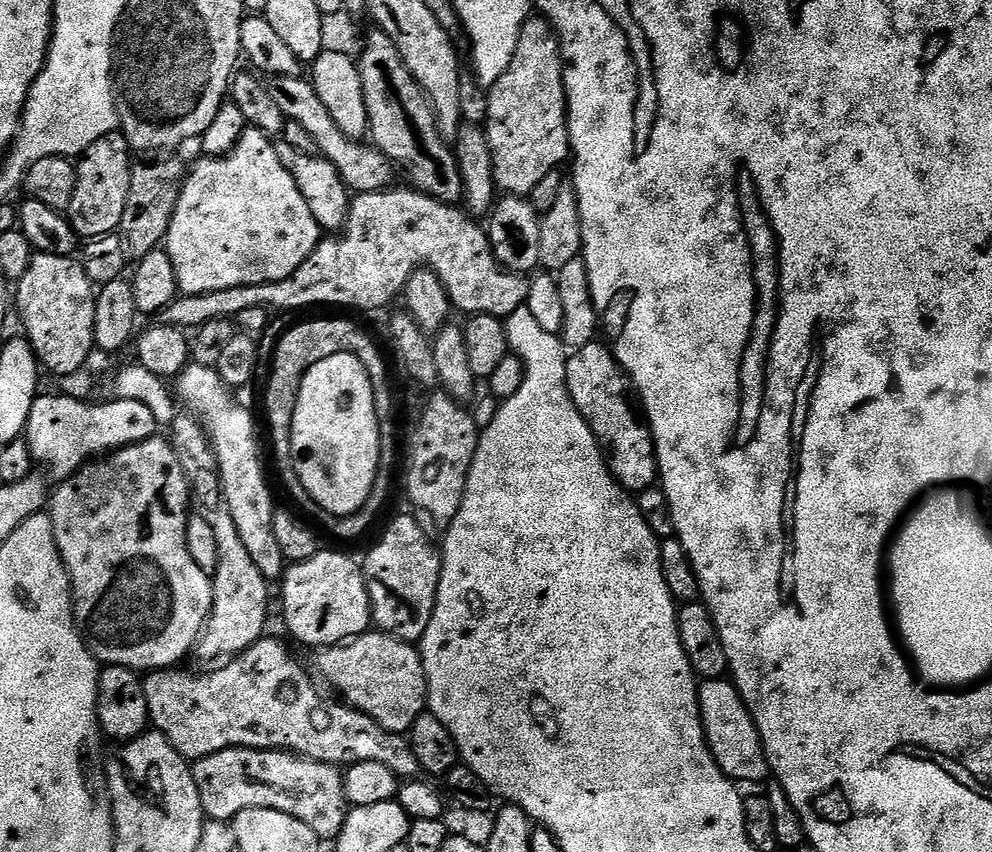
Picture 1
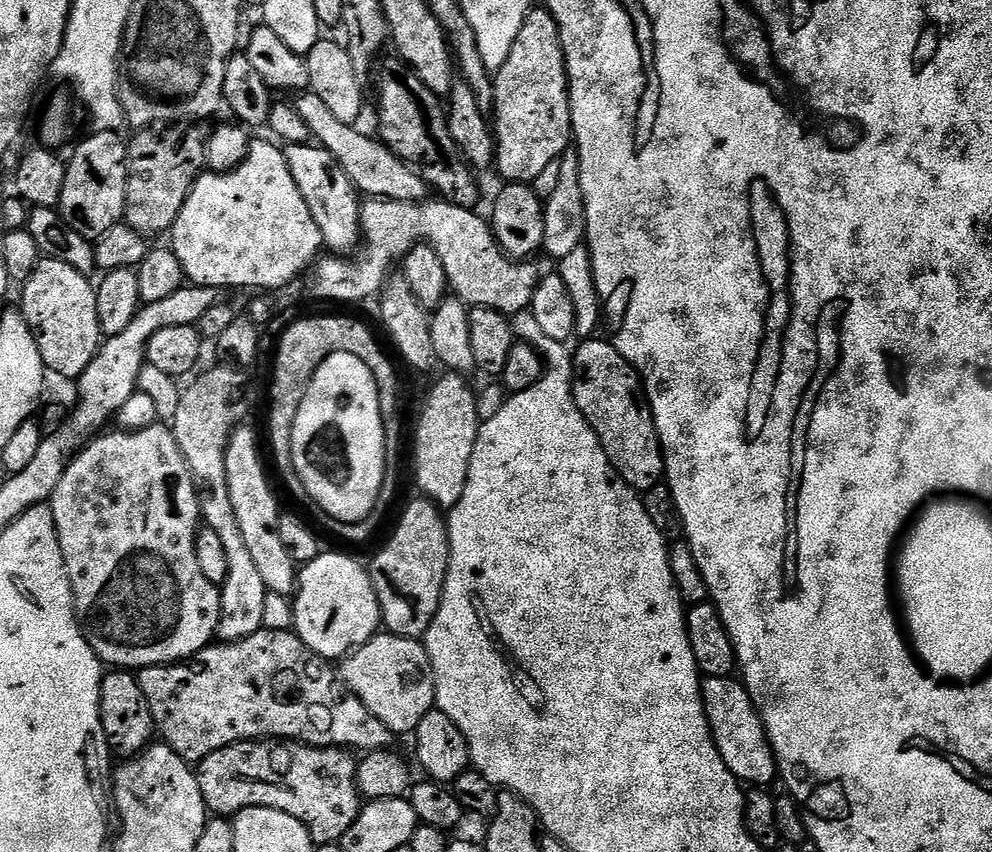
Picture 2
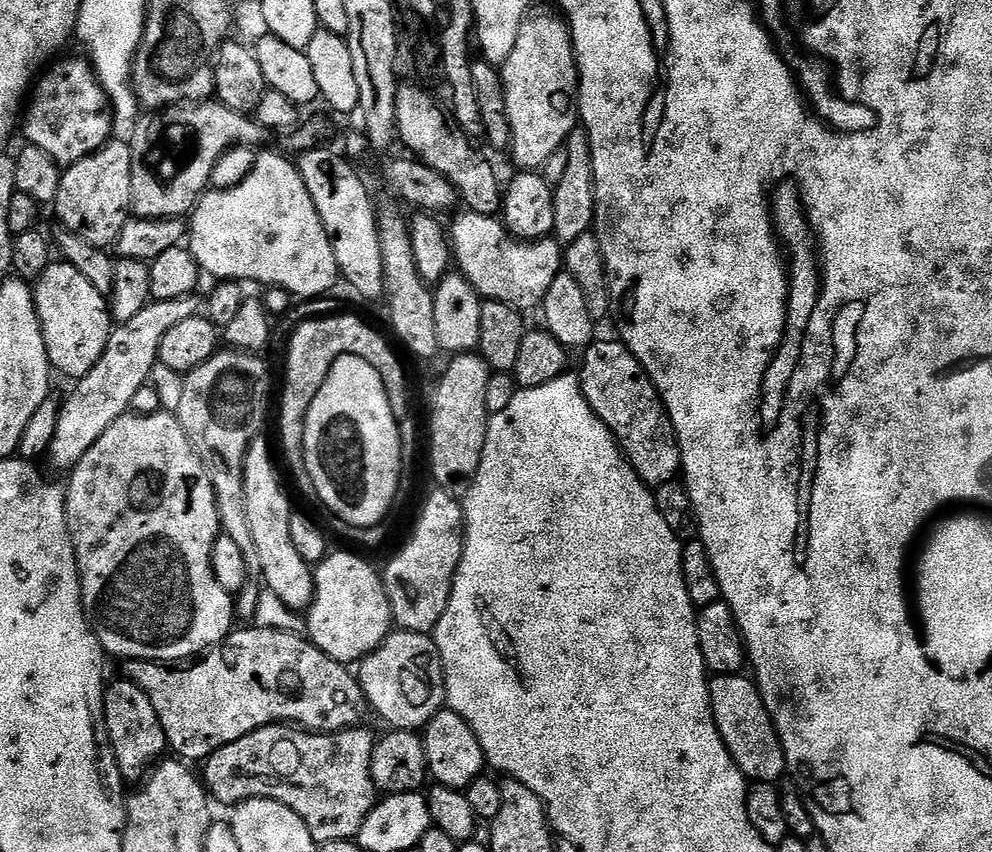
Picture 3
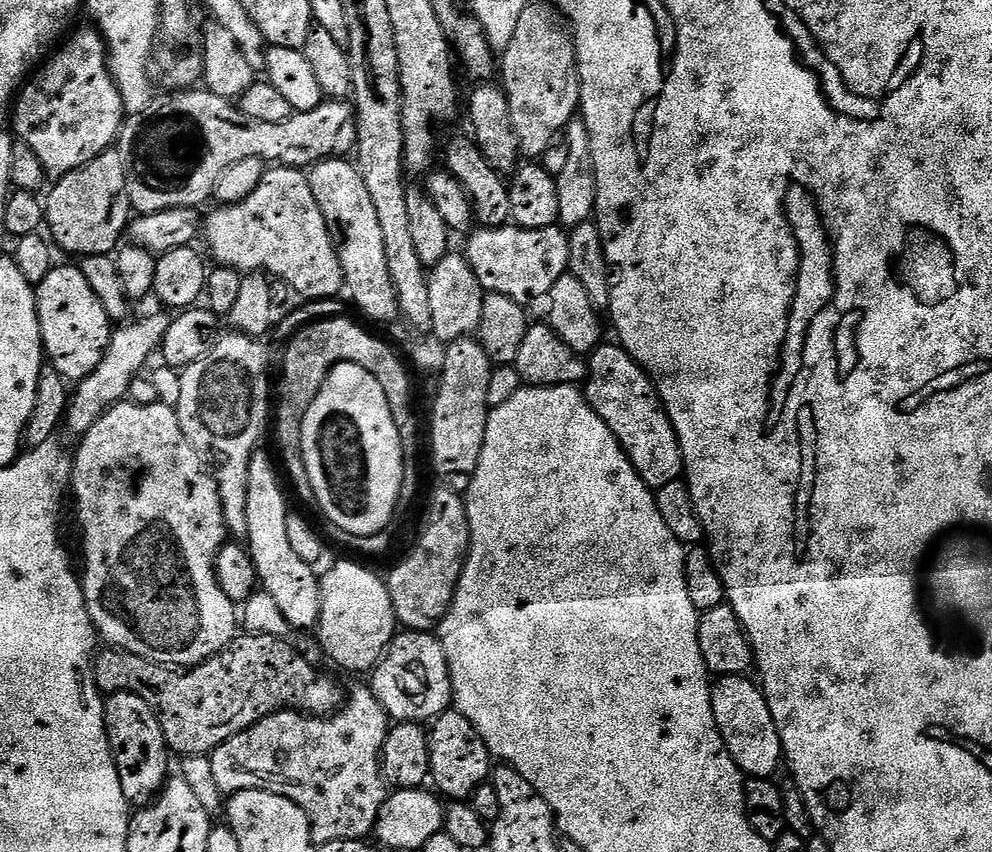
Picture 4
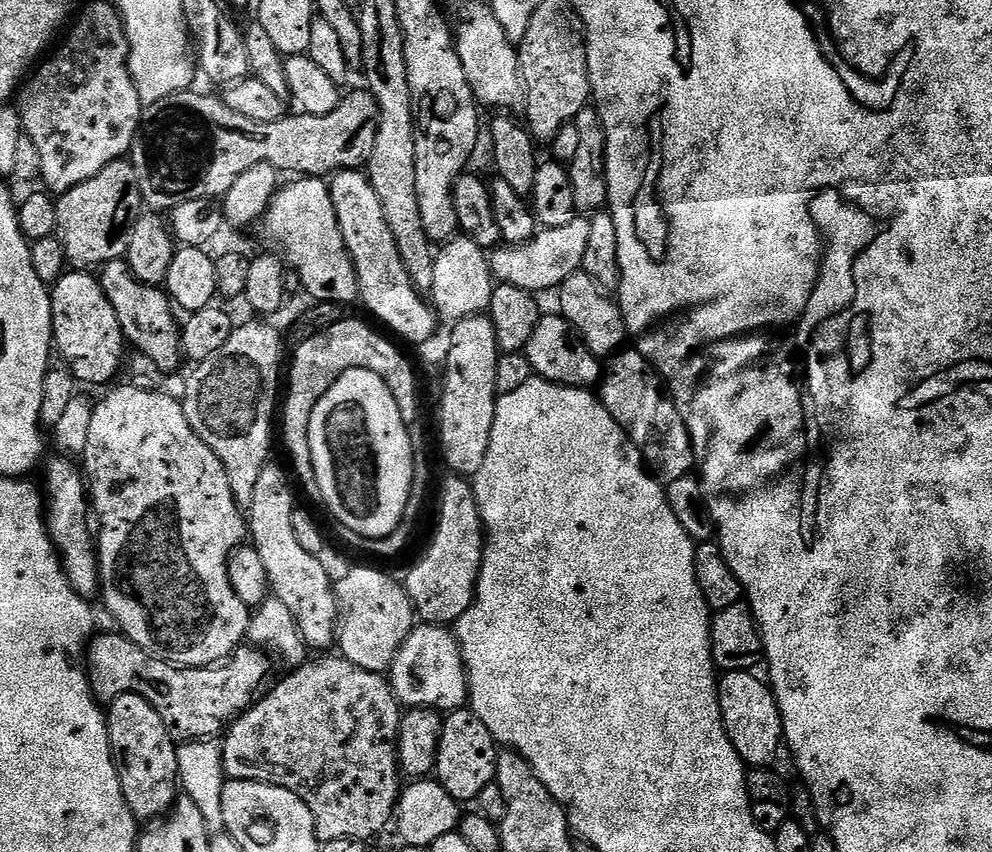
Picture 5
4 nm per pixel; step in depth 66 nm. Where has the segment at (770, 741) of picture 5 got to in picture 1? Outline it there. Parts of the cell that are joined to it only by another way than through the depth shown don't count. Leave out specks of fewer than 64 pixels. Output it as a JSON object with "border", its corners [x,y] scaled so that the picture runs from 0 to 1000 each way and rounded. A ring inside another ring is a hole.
{"border":[[[737,797],[711,798],[705,804],[706,842],[710,849],[710,860],[716,880],[726,903],[736,915],[762,920],[765,915],[775,914],[776,903],[770,884],[770,872],[764,862],[764,852],[758,835],[746,818],[746,811]]]}

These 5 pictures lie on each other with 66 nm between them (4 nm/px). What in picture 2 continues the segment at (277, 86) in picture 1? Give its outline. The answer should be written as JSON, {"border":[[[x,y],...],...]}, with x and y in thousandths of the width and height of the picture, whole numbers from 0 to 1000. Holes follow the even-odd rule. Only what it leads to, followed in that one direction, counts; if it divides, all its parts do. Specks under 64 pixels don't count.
{"border":[[[313,106],[307,107],[301,117],[300,128],[304,138],[308,141],[318,168],[324,174],[333,176],[333,181],[341,185],[345,200],[349,200],[360,227],[371,232],[400,235],[414,239],[425,239],[432,234],[433,219],[430,212],[423,208],[423,203],[415,194],[401,187],[378,158],[370,160],[369,156],[362,155],[362,149],[344,143],[329,126],[329,120],[325,120],[325,115],[321,115]]]}

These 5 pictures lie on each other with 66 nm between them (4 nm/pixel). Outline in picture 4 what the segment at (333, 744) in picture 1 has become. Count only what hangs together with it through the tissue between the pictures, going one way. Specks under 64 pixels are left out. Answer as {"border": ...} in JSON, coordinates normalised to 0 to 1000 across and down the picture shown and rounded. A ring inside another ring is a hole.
{"border":[[[242,744],[221,766],[220,772],[207,775],[205,779],[196,779],[184,786],[172,779],[157,779],[139,768],[109,758],[95,775],[97,803],[105,815],[134,812],[147,819],[147,824],[151,824],[151,829],[157,832],[157,842],[161,844],[170,879],[174,884],[182,883],[182,888],[185,890],[205,887],[214,884],[224,871],[236,866],[236,862],[248,857],[274,836],[295,831],[316,839],[330,840],[346,827],[349,815],[343,810],[342,800],[337,795],[322,789],[290,754],[280,746]]]}

